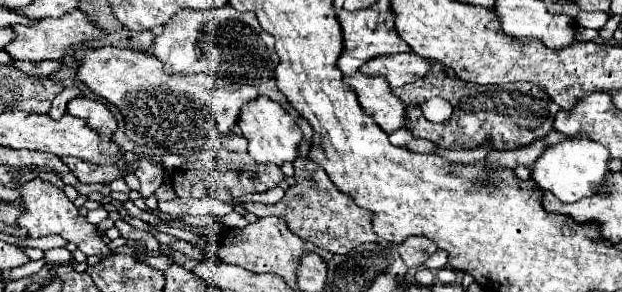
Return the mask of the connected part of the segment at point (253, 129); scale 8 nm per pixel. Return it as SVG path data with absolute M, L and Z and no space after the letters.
M259 95L253 103L241 109L239 129L243 131L243 137L249 141L249 155L257 163L283 165L285 161L293 163L299 157L299 145L303 141L303 133L297 121L277 101L271 101L265 95Z

